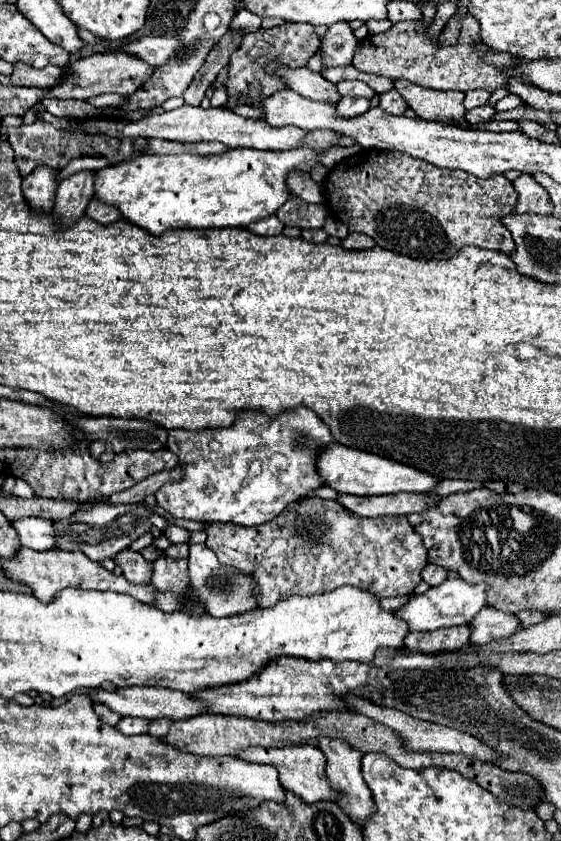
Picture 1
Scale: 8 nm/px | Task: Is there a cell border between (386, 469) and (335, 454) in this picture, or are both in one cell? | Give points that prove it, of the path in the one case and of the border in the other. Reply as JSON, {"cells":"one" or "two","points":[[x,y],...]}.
{"cells":"one","points":[[367,477]]}

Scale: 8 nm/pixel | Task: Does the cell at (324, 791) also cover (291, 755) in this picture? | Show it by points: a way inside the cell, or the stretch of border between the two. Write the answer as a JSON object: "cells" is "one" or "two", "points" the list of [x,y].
{"cells":"one","points":[[312,778],[295,766]]}

